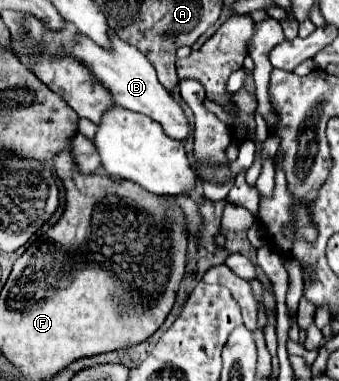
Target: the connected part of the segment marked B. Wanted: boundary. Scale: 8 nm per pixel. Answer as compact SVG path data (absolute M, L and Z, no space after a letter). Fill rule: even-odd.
M79 35L77 43L73 45L71 53L81 59L83 65L87 65L91 69L91 73L103 81L103 85L111 91L115 103L123 109L135 111L135 113L143 113L155 121L159 121L165 129L165 133L173 139L185 141L191 135L191 125L181 109L181 105L171 97L171 93L157 81L155 69L151 67L151 63L147 61L147 57L143 57L143 53L139 53L133 45L121 41L117 35L111 37L113 41L113 49L105 51L99 45L95 45L89 37ZM139 65L139 67L137 67Z

